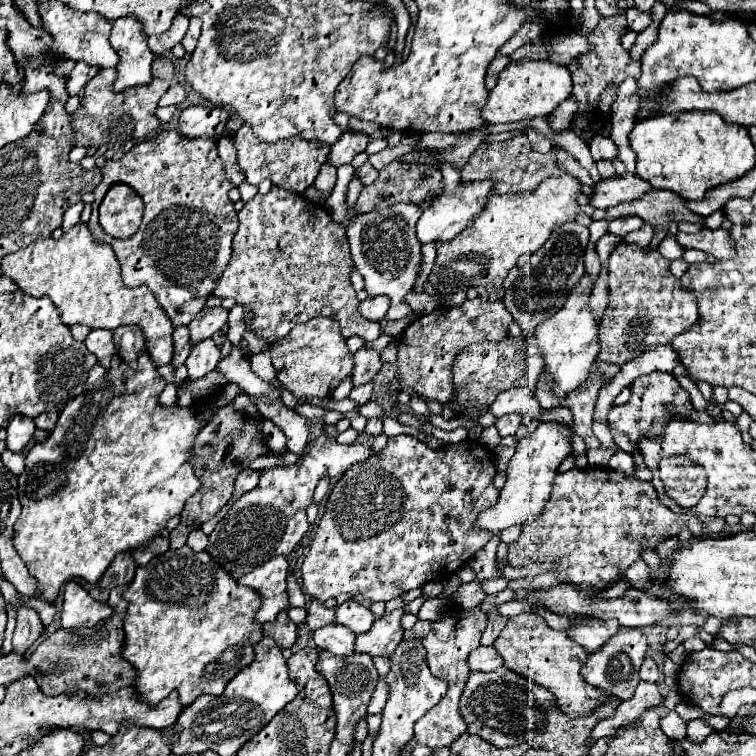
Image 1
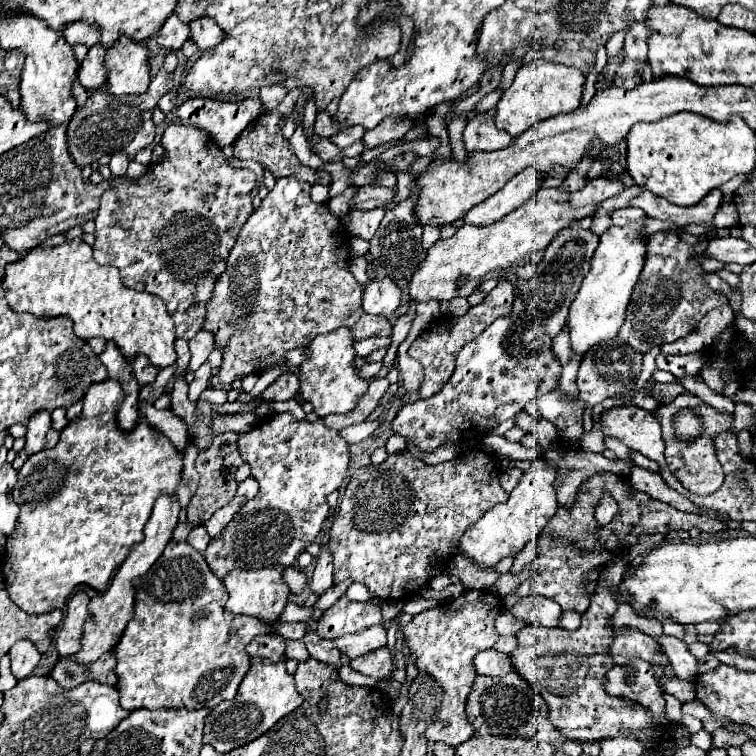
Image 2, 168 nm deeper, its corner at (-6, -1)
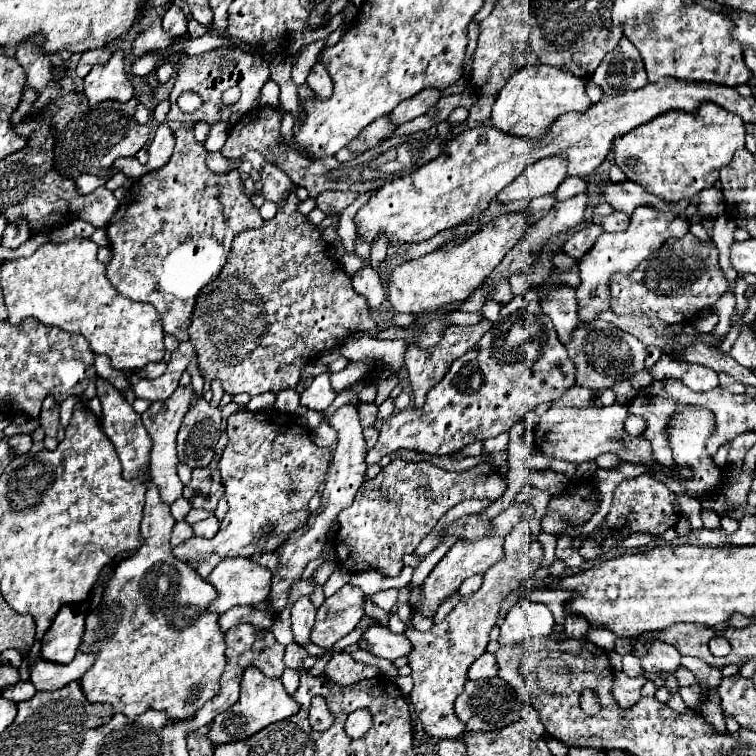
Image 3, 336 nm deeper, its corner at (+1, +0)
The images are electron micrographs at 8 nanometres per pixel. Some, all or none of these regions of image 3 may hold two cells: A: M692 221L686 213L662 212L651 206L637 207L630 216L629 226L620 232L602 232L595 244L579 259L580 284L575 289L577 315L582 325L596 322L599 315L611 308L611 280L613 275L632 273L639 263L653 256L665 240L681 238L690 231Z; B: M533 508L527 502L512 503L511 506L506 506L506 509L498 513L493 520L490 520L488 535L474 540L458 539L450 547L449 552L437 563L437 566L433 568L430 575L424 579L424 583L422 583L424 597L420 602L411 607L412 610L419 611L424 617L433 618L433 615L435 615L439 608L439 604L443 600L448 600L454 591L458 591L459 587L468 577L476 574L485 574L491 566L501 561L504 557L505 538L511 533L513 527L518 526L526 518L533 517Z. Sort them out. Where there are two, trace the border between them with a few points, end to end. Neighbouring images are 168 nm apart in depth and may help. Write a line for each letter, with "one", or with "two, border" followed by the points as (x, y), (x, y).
A: one
B: one

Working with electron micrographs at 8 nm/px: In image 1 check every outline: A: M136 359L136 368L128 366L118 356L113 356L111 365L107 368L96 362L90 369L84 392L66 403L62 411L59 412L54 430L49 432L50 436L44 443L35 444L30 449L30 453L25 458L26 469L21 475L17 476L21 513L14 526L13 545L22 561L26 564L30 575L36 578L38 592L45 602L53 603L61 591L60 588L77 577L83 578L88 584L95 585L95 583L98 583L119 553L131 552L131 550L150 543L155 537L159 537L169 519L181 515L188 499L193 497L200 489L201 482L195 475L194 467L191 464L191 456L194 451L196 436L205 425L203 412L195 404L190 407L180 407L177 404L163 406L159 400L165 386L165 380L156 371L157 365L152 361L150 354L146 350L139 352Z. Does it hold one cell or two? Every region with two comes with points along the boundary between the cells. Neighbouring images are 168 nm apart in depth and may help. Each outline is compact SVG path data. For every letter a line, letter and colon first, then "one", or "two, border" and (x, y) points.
A: one

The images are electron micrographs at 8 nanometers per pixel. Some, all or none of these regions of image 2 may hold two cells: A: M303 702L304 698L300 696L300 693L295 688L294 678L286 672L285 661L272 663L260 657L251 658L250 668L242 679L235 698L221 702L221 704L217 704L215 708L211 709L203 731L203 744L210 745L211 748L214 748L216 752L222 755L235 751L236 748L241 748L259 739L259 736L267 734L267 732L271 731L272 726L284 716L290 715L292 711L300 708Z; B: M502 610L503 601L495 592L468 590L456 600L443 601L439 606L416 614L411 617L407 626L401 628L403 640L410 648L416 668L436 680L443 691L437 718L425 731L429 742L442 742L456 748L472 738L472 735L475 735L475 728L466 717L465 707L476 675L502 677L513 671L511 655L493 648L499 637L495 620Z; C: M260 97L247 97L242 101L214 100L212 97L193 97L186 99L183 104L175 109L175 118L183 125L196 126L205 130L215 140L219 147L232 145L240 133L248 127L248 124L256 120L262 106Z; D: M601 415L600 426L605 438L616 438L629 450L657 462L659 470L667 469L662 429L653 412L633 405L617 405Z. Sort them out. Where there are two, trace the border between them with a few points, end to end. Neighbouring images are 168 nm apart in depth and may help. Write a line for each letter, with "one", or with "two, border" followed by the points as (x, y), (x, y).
A: one
B: two, border (492, 648), (482, 649), (472, 659), (473, 668), (477, 674)
C: one
D: one

